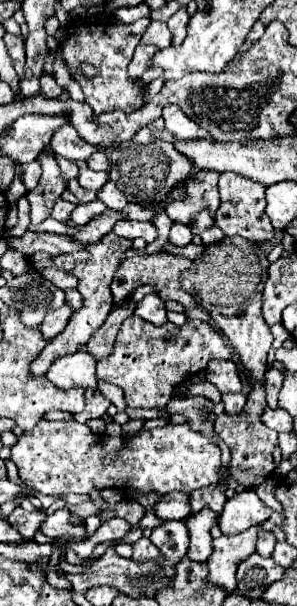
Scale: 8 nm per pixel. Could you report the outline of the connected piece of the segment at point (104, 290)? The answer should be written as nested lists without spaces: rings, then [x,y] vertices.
[[[113,234],[103,236],[99,242],[95,242],[95,244],[91,244],[91,246],[87,248],[87,252],[91,254],[89,262],[81,262],[81,264],[77,264],[77,270],[73,270],[73,274],[79,278],[77,290],[83,294],[83,308],[81,308],[77,314],[71,316],[69,326],[65,328],[65,332],[61,332],[61,334],[55,336],[51,342],[47,342],[47,346],[45,346],[45,348],[37,354],[37,358],[31,362],[31,368],[29,368],[29,370],[31,370],[33,376],[45,374],[45,372],[49,370],[49,366],[51,366],[55,360],[59,360],[61,356],[75,354],[75,352],[79,350],[79,346],[85,346],[85,344],[89,342],[89,338],[93,336],[93,330],[97,330],[97,328],[105,322],[109,310],[113,308],[113,298],[111,298],[109,284],[113,282],[113,274],[115,274],[115,270],[117,270],[117,266],[119,266],[119,258],[121,258],[121,254],[123,254],[127,248],[131,248],[131,240],[129,240],[129,238],[113,238]]]

